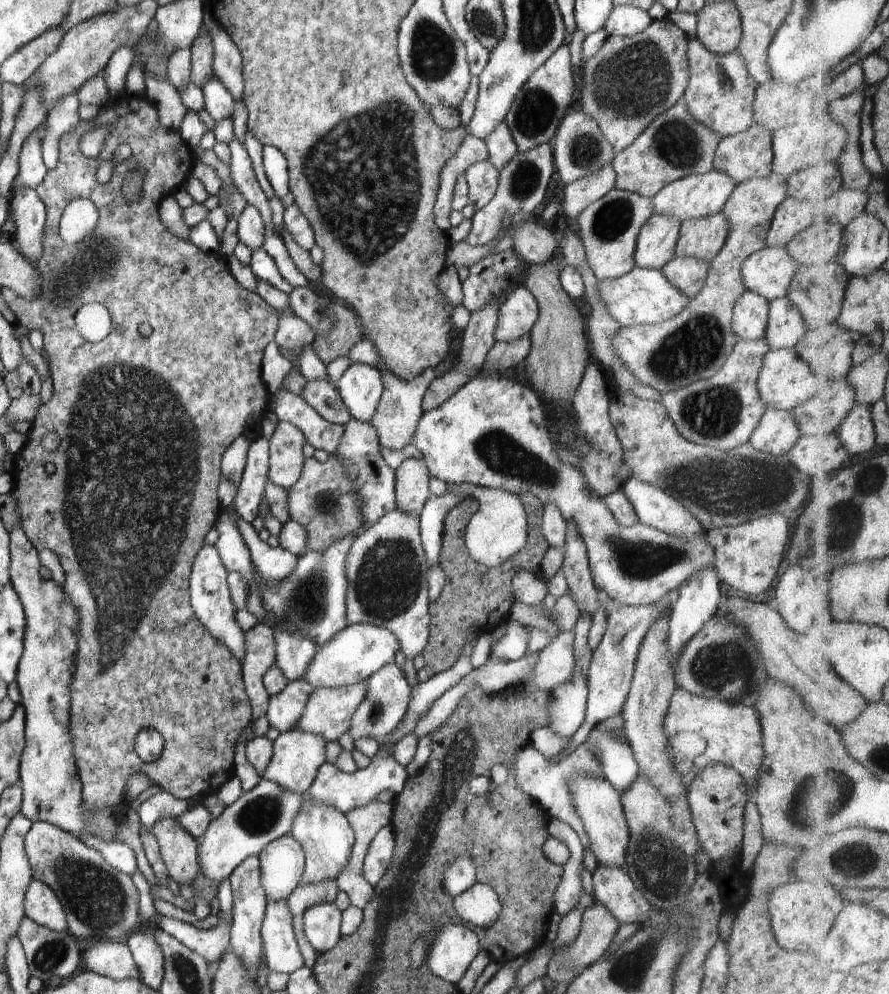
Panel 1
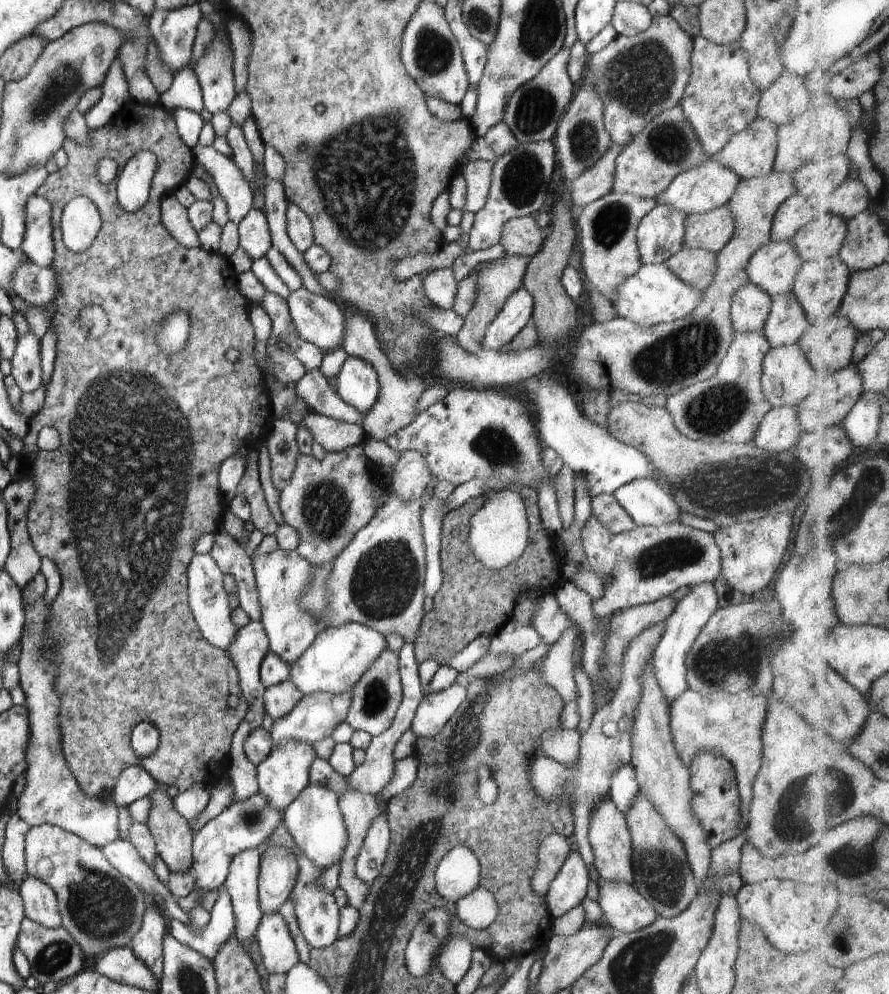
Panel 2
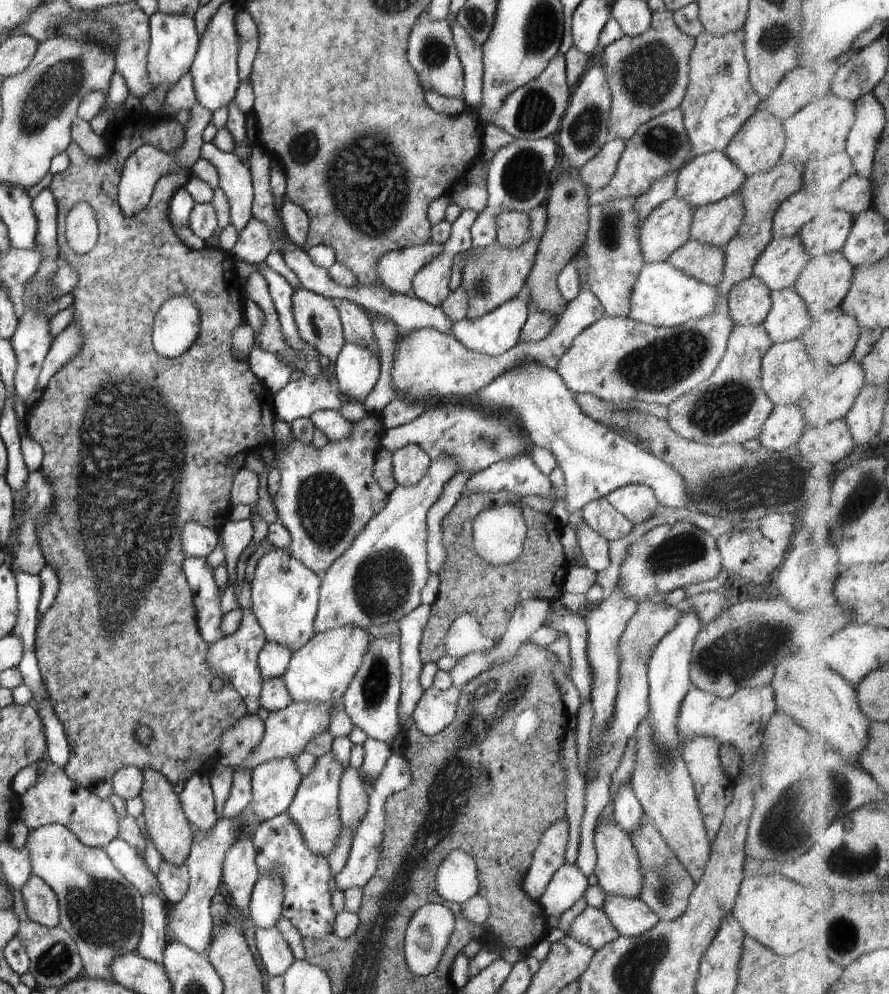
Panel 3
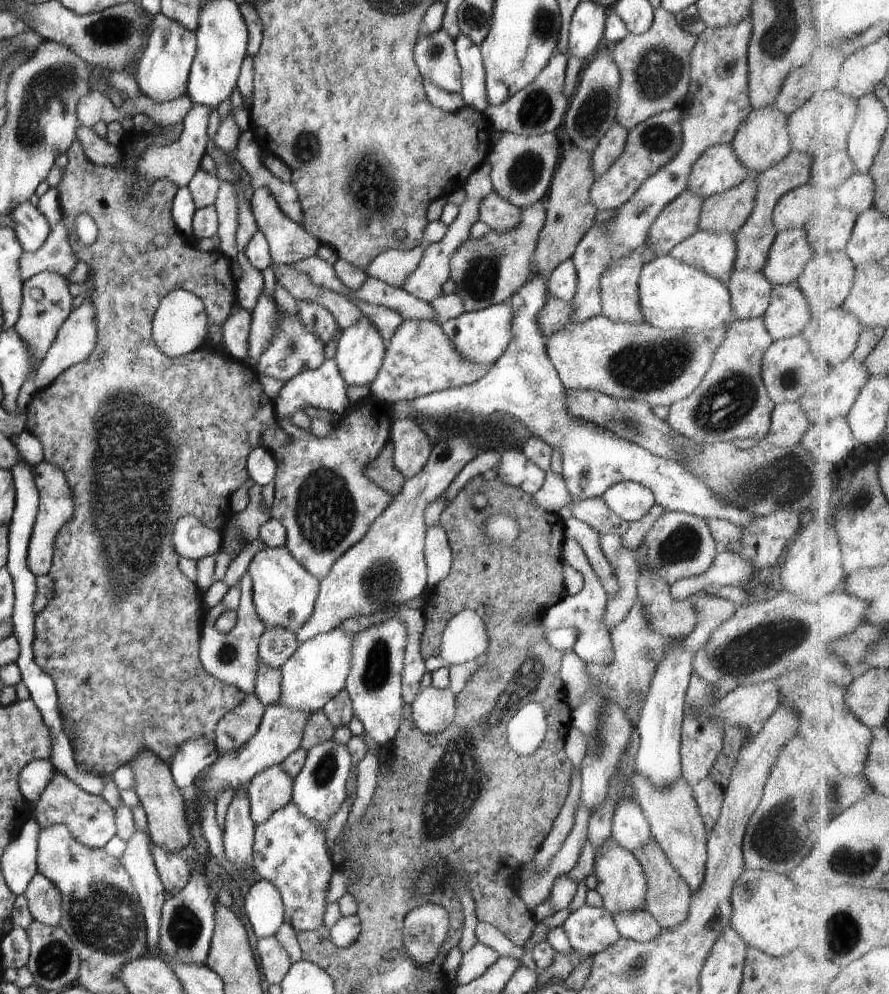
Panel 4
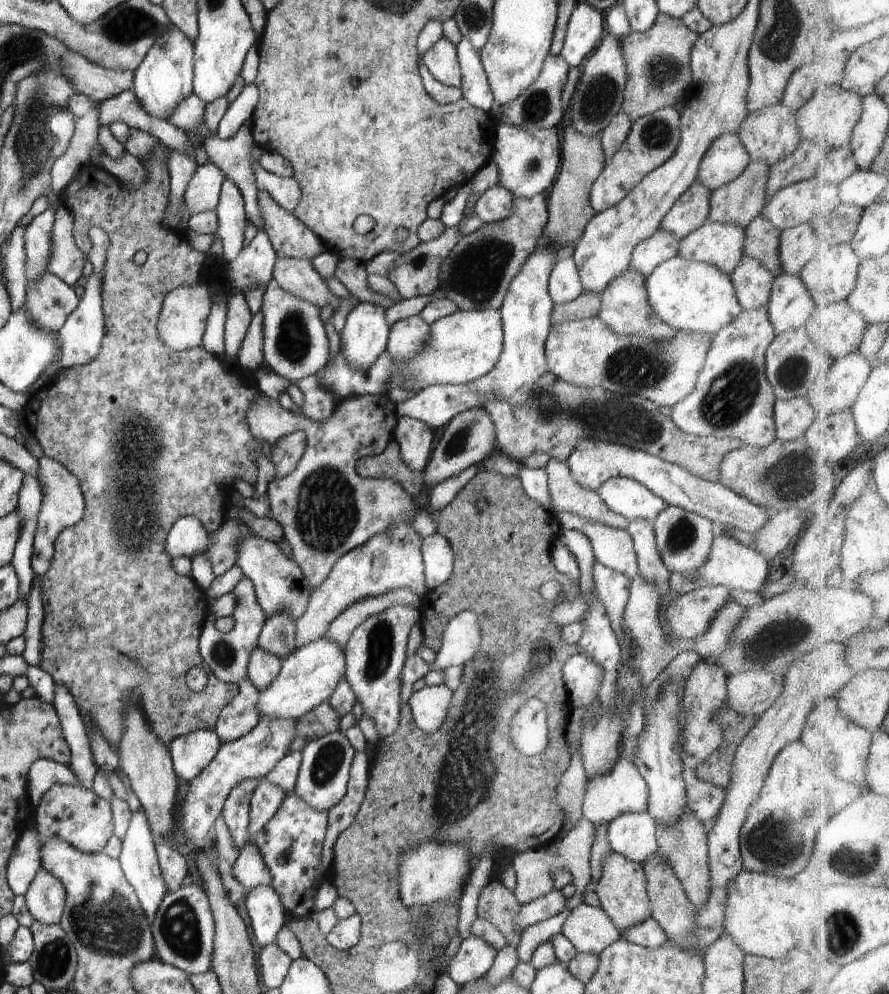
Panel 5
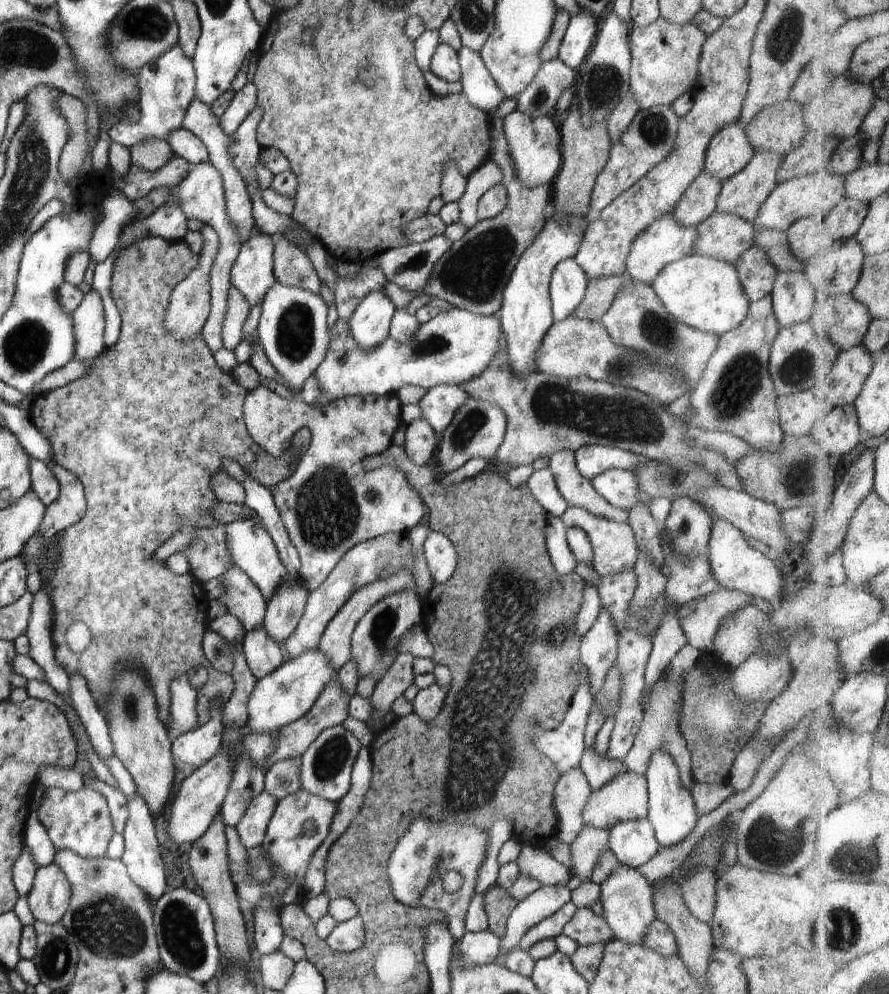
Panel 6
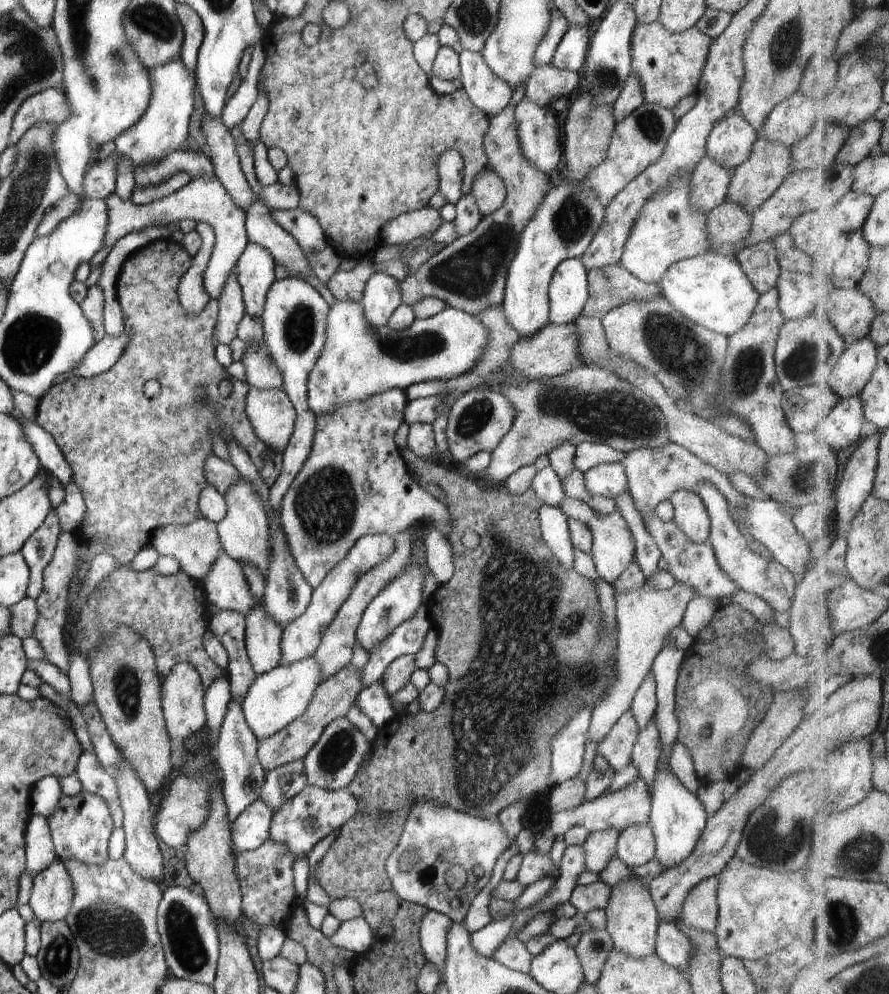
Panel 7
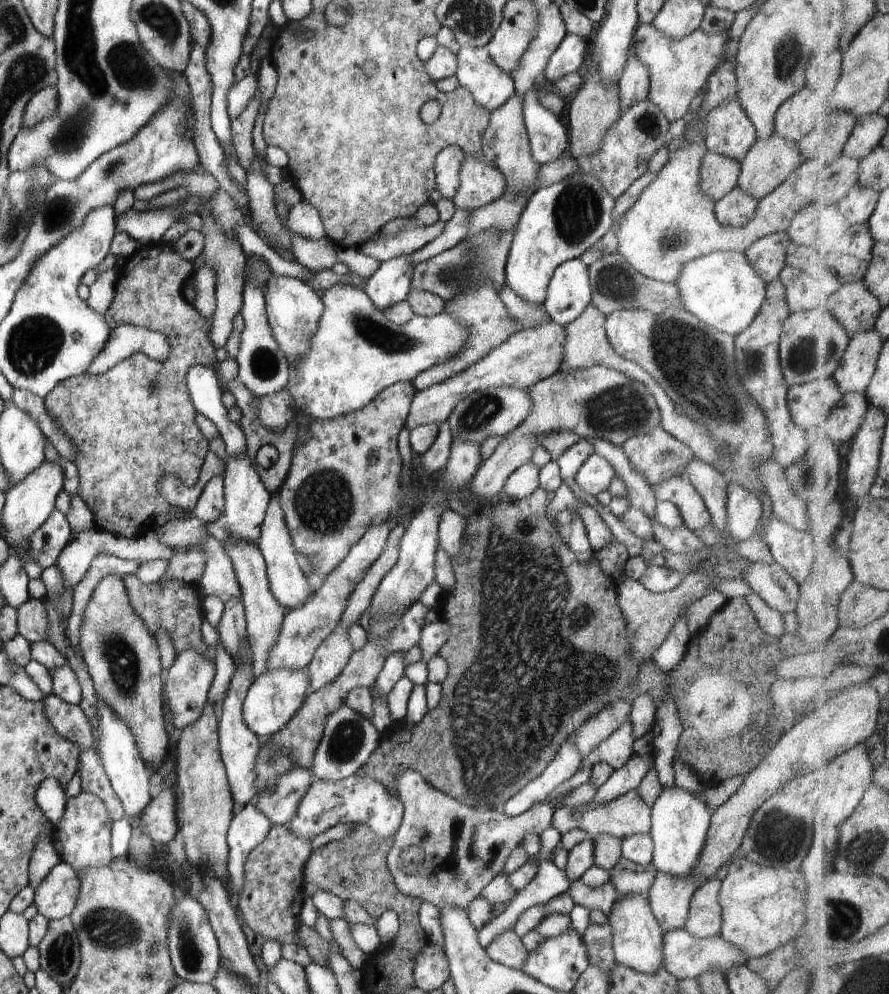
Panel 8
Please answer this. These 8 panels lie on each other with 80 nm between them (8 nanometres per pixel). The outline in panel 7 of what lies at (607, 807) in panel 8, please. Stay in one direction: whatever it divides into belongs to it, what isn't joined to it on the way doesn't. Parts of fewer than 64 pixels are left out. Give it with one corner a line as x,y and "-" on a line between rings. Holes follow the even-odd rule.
638,777
634,782
627,784
627,787
615,790
604,791
600,796
589,801
584,801
577,807
567,811
550,813
548,828
552,834
562,836
572,826
579,824
589,832
615,830
619,834
632,825
648,825
649,812
651,811
651,798
647,784

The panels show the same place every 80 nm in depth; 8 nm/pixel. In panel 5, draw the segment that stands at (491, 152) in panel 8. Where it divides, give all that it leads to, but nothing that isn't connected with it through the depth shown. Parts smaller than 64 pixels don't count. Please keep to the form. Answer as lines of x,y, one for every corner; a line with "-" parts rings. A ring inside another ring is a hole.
544,192
532,198
516,198
512,195
508,218
491,224
482,223
480,230
461,237
450,250
438,272
438,288
446,291
446,298
452,300
459,311
500,309
510,282
522,270
526,258
540,245
549,218
547,197
548,193
-
344,259
336,262
335,276
359,302
372,302
390,308
396,304
386,294
377,294
368,287
368,272
360,260

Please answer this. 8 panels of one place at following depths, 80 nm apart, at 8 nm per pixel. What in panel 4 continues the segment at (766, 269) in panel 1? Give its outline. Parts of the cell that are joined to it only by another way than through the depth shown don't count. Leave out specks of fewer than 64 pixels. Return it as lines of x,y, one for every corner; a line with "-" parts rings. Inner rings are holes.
805,227
782,232
775,238
761,274
772,287
796,283
813,254

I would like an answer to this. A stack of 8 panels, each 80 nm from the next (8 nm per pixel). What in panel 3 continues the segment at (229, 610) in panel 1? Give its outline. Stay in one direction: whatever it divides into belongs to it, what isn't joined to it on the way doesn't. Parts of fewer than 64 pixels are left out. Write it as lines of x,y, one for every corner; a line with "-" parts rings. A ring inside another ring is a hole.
187,557
182,564
184,577
195,595
198,629
207,644
214,644
216,640
224,638
221,596
218,594
219,587
214,582
214,569
208,566
205,558

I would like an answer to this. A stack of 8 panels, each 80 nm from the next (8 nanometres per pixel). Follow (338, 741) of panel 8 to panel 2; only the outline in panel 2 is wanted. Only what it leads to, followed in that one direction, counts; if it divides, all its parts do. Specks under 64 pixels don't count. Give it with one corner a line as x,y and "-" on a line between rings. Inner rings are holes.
309,783
285,810
284,826
304,856
314,862
314,866
327,870
328,866
342,861
348,845
348,832
338,805
338,796
328,788
328,784
314,786

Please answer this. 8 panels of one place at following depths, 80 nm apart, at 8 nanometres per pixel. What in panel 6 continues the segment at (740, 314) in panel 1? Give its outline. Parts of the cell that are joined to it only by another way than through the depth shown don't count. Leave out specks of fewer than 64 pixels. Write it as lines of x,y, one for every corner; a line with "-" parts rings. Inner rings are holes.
758,246
746,250
736,260
735,266
738,270
740,284
744,286
748,300
754,303
772,293
773,286
779,276
774,264
768,260
764,248

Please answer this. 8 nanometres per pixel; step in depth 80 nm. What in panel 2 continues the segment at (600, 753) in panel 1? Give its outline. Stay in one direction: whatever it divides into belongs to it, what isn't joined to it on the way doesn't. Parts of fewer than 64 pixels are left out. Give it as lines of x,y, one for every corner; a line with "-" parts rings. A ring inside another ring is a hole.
624,764
620,766
614,774
612,774
610,798
616,804
616,810
626,818
634,798
638,794
638,786
636,782
636,772
632,764

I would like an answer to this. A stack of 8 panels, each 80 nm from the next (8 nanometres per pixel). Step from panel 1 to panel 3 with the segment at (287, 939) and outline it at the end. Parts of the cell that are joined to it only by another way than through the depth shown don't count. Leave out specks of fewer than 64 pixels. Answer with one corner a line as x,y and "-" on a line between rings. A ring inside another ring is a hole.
277,926
268,930
256,930
256,948
262,958
264,970
272,978
283,977
288,968
294,964
295,959
290,948
284,942
284,936
280,934

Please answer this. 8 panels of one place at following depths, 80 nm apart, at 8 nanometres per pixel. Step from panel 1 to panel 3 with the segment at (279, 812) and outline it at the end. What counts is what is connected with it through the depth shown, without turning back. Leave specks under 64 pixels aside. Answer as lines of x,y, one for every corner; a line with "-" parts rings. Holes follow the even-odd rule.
248,807
241,814
234,818
219,818
216,826
212,826
210,834
201,834
193,838
191,852
184,862
185,868
189,871
189,884
184,898
178,903
174,903
172,908
167,908
166,912
166,936
168,942
178,942
182,946
192,950
196,954
206,955
207,948
212,942
212,928
214,928
214,913
211,900
217,894
222,880
222,862
228,852
228,848
236,842
238,832
250,832
254,835
256,828
264,820
258,820
254,812

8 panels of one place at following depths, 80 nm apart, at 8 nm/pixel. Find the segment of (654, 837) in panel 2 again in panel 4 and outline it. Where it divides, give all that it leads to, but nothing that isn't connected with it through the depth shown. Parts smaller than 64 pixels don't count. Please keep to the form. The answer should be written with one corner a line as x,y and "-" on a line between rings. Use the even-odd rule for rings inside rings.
653,839
643,849
637,851
635,858
640,864
648,884
644,909
650,912
661,929
671,929
678,926
679,923
685,921
690,911
692,896
688,884
682,879
676,868
668,863
669,859

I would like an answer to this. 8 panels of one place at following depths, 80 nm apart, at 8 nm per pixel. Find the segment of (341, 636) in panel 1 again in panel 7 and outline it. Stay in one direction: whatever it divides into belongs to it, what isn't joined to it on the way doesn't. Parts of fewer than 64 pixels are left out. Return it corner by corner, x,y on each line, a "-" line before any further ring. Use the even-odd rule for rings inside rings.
313,656
289,665
278,665
267,673
257,675
241,704
245,721
256,738
259,741
268,738
302,716
322,678
320,665

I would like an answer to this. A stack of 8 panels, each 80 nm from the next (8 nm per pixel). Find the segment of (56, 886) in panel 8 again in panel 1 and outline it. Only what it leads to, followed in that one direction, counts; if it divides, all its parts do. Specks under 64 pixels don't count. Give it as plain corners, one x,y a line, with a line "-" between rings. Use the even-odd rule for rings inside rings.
32,880
24,898
25,917
55,932
67,932
66,916
56,894
44,882

